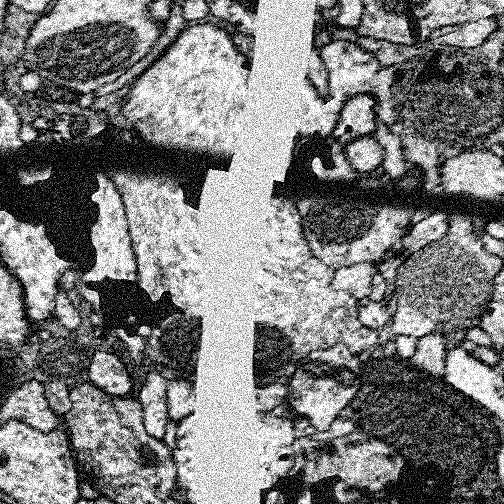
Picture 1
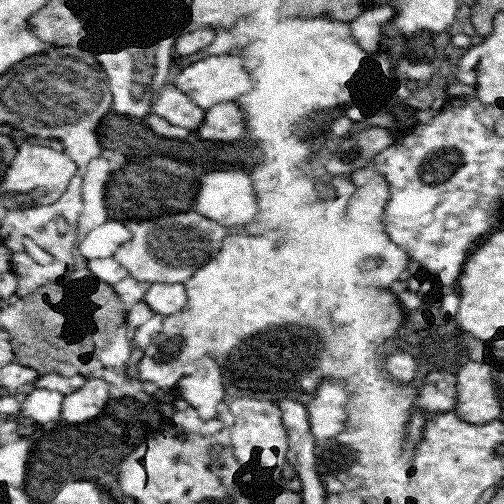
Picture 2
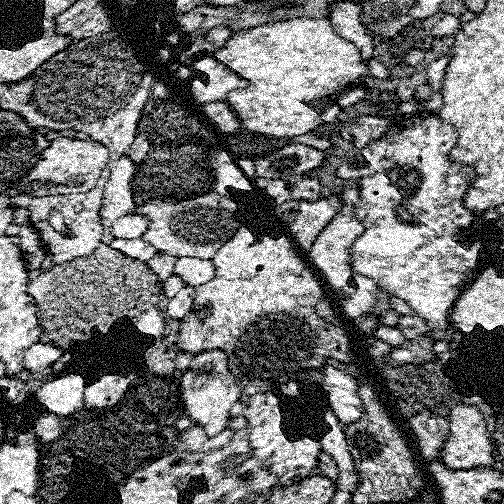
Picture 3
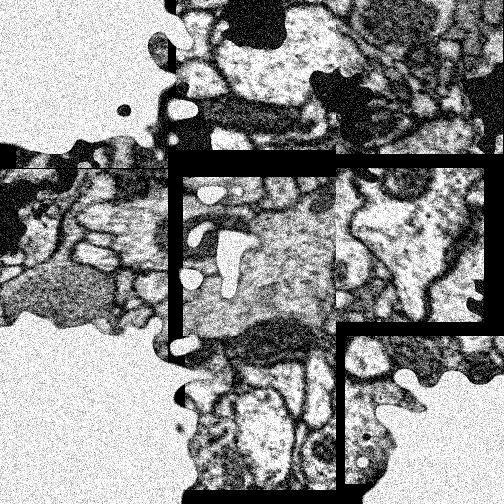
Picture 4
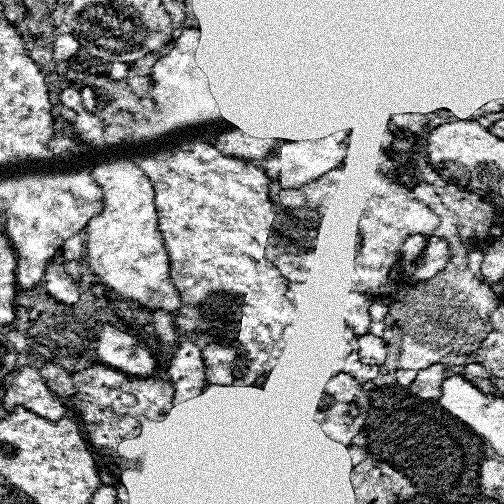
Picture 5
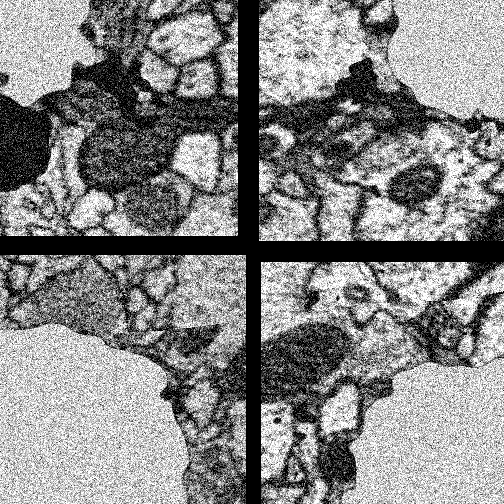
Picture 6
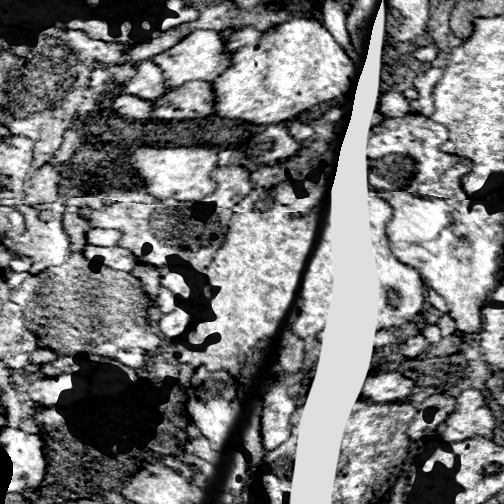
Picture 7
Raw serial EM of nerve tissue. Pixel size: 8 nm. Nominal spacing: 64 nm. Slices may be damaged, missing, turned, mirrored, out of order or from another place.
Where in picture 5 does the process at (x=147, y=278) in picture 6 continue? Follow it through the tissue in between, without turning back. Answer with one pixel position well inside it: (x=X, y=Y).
(x=353, y=309)

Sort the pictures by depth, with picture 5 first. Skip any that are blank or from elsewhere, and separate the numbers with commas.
5, 1, 4, 7, 3, 2, 6

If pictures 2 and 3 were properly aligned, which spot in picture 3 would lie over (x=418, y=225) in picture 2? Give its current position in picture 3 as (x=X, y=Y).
(x=395, y=260)

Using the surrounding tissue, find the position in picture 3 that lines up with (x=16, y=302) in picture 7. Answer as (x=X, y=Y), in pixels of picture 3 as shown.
(x=32, y=294)

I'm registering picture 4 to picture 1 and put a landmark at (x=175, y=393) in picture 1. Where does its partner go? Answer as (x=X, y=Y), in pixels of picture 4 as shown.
(x=293, y=368)

